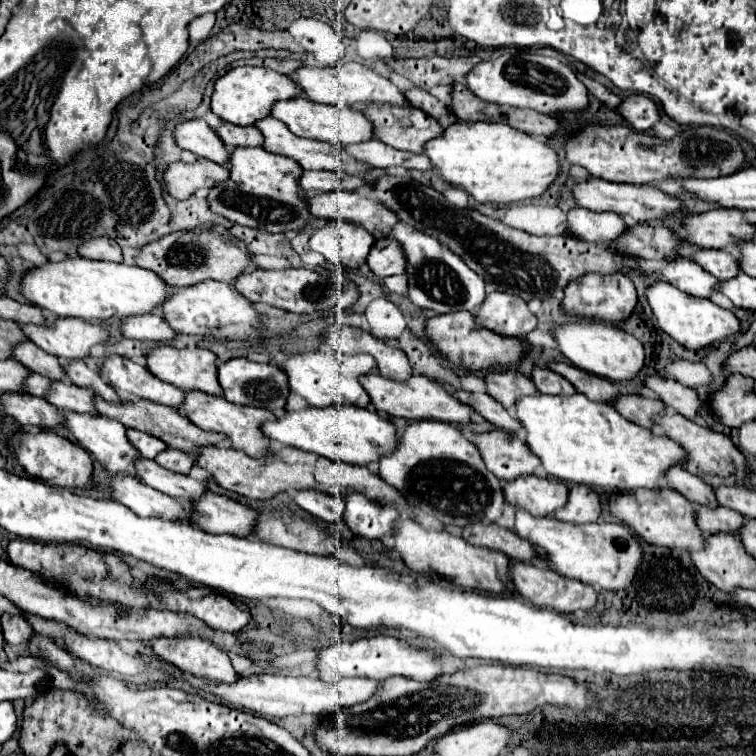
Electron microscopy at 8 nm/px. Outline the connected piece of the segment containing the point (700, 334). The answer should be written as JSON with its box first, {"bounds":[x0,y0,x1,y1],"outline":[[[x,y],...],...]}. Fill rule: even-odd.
{"bounds":[647,280,741,350],"outline":[[[663,280],[655,282],[647,290],[647,300],[659,322],[659,328],[689,350],[709,348],[715,342],[721,342],[733,334],[739,334],[739,330],[741,330],[741,322],[731,310],[723,310],[707,298],[697,298],[697,296],[685,294],[679,288],[675,288],[673,284],[663,282]]]}

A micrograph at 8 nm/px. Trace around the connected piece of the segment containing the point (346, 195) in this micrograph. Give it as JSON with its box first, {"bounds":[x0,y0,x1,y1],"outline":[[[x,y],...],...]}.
{"bounds":[309,192,399,238],"outline":[[[327,192],[315,194],[309,200],[315,218],[331,218],[359,224],[375,238],[387,238],[399,216],[385,204],[369,198],[361,198],[355,192]]]}

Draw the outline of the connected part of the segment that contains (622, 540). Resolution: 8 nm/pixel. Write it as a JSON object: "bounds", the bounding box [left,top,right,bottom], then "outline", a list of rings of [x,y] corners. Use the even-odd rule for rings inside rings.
{"bounds":[515,510,643,590],"outline":[[[517,510],[515,530],[521,538],[537,546],[563,576],[595,588],[625,590],[643,566],[641,542],[637,534],[623,524],[569,524],[553,518],[535,518],[525,510]]]}

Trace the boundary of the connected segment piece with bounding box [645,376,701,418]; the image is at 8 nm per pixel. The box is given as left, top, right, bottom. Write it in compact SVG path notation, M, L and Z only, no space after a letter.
M647 378L645 386L651 388L653 392L657 392L663 400L663 404L687 418L697 418L699 416L699 408L701 408L701 400L697 396L695 390L683 386L677 380L671 378Z

